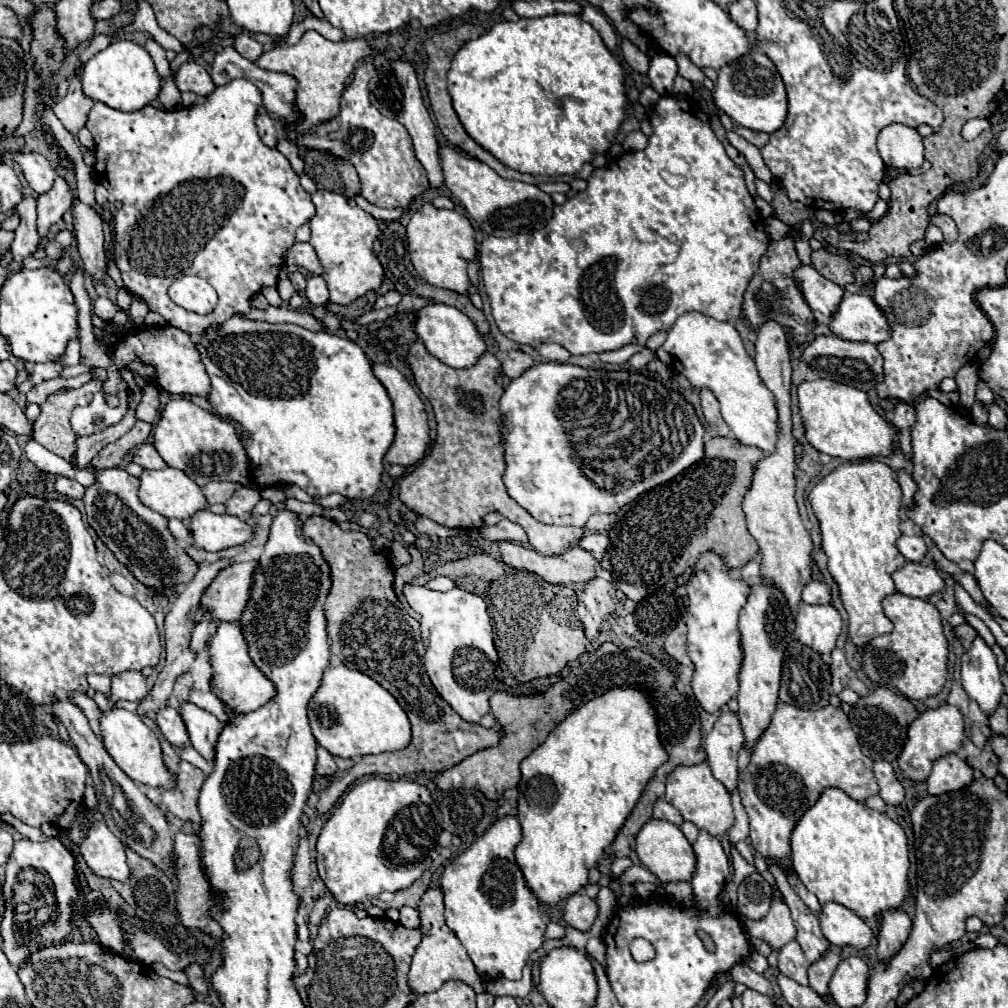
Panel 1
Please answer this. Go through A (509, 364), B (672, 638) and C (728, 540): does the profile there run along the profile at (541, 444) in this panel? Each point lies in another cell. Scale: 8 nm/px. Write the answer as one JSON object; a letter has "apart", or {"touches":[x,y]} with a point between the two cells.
{"A":{"touches":[524,372]},"B":"apart","C":{"touches":[665,482]}}

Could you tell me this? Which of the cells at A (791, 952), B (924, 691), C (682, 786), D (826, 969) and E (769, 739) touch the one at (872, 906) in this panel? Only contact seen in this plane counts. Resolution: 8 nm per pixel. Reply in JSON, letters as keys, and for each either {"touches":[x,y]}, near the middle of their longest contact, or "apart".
{"A":"apart","B":"apart","C":"apart","D":"apart","E":{"touches":[814,804]}}

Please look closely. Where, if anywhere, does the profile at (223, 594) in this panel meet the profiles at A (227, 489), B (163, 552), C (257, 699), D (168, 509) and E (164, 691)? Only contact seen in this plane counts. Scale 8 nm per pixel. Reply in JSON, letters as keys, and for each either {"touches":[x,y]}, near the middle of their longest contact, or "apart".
{"A":"apart","B":"apart","C":{"touches":[228,621]},"D":"apart","E":{"touches":[211,583]}}

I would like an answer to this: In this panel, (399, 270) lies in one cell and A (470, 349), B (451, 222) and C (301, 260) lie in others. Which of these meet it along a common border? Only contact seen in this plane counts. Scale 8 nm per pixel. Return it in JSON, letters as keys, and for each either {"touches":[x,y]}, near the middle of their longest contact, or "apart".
{"A":{"touches":[463,314]},"B":{"touches":[418,272]},"C":"apart"}

